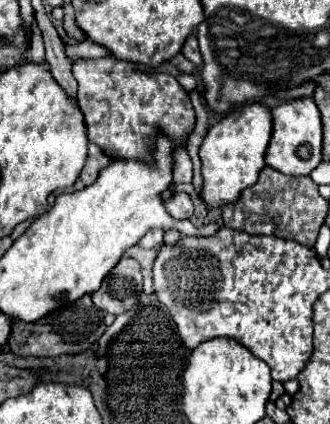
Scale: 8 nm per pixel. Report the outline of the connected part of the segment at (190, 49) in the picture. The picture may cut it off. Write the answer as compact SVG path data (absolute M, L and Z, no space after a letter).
M190 35L182 47L182 53L186 59L190 59L196 67L202 65L202 55L200 55L200 49L198 49L198 41L196 41L196 35Z

